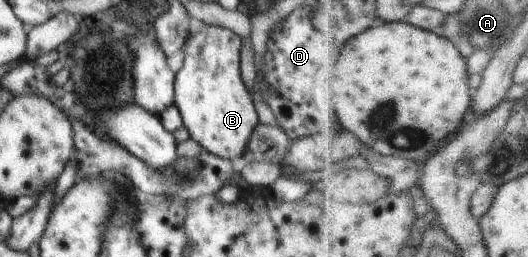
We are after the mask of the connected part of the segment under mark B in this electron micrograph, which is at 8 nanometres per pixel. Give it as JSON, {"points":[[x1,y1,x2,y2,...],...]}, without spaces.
{"points":[[207,25,205,28,201,28,199,32,192,32,191,36,187,38,187,42,185,42,185,58,183,58,183,66,175,73,175,82,174,82,174,105,178,108,183,126,187,128,190,134,190,138,198,142,203,149,207,150,211,154,215,156,224,158,224,159,233,159,236,157,242,157,245,154,245,150,247,150,247,142,249,142,249,138,251,138,251,134,253,134,253,130,259,126,259,119,257,118,257,111,255,110,255,106,253,106,253,98,252,92,247,90,247,86,245,86,245,82,243,82,243,78,241,78,241,70,240,70,240,51,242,46,242,39,238,34,235,34,232,30,227,29,226,27,218,27]]}

